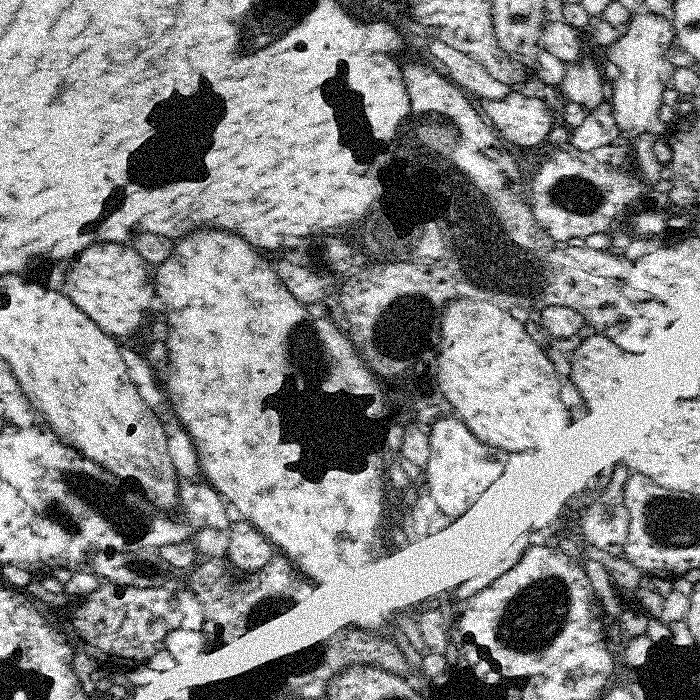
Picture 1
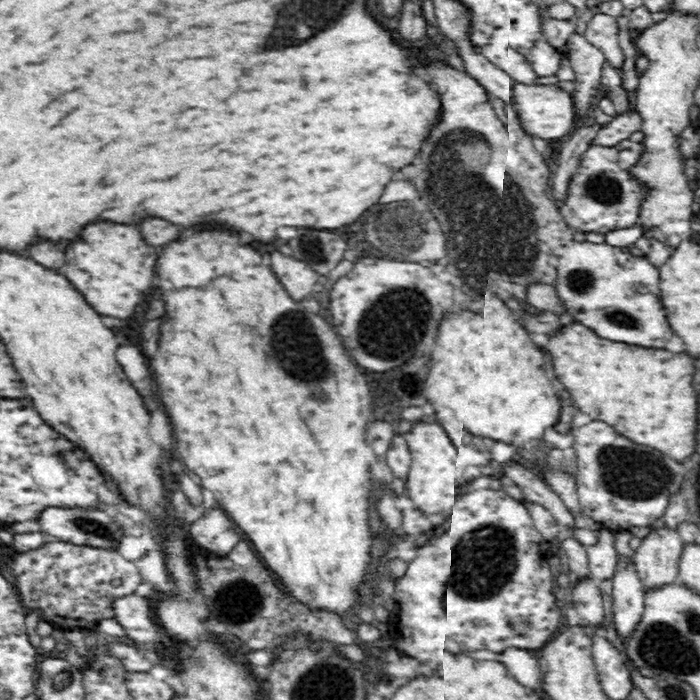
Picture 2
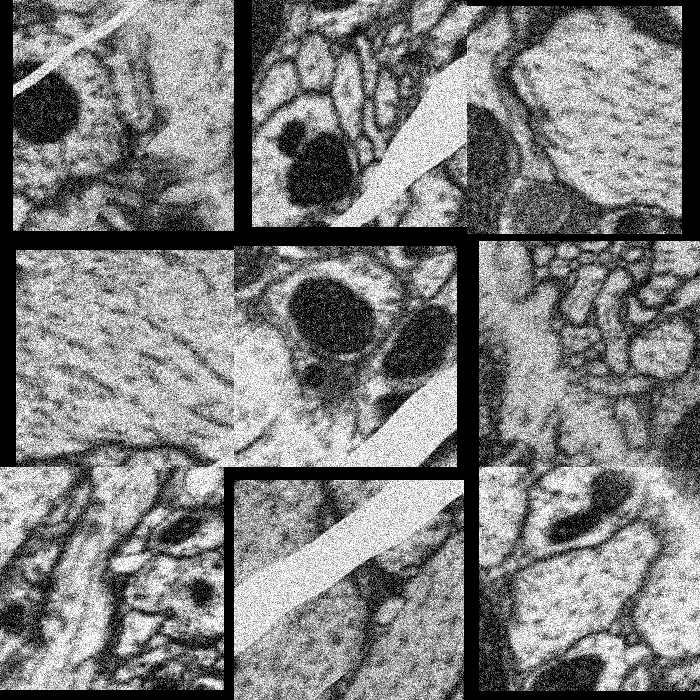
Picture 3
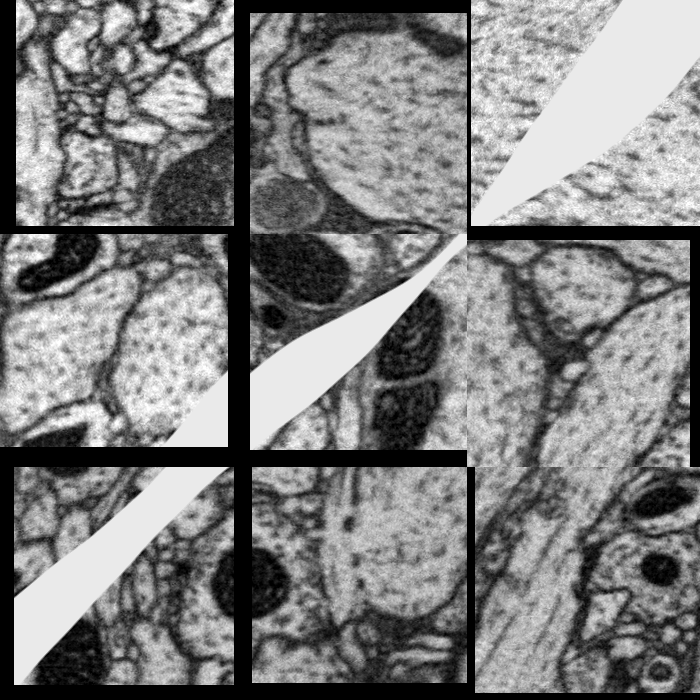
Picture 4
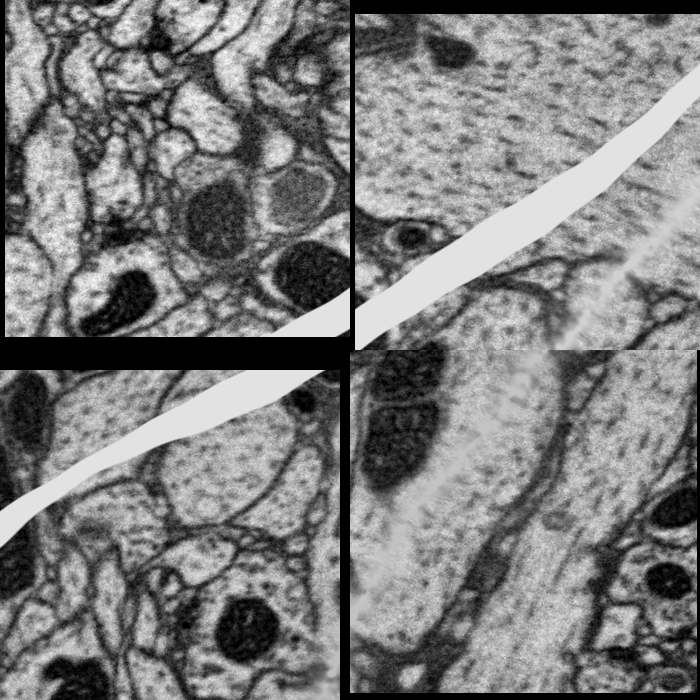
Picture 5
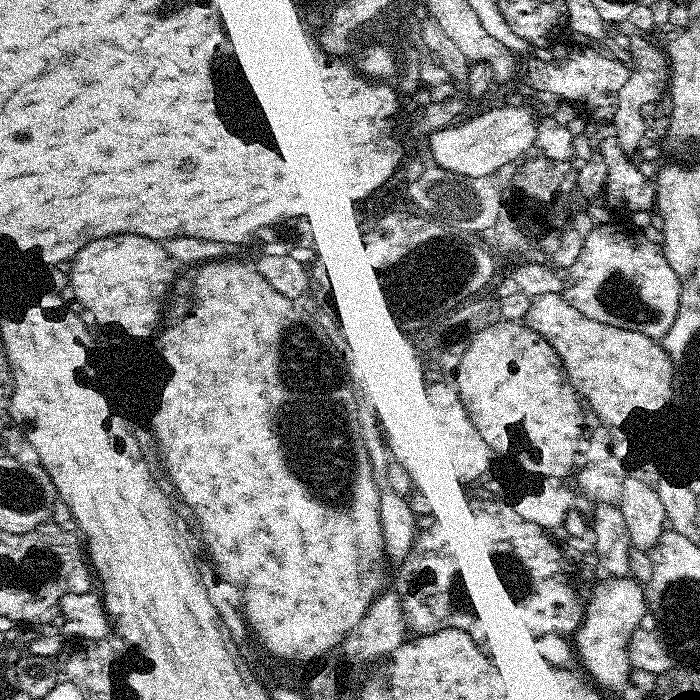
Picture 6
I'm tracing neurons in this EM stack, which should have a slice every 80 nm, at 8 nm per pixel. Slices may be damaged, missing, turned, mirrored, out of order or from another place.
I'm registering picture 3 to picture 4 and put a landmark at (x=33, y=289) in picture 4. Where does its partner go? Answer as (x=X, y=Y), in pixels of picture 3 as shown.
(x=563, y=537)

